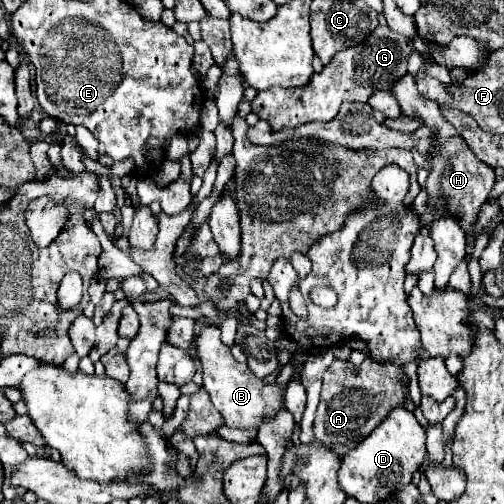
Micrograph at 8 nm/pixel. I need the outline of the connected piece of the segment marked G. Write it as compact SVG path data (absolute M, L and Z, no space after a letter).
M379 26L361 46L351 46L349 50L337 52L323 72L313 74L307 86L301 88L269 88L259 92L251 106L253 112L271 124L273 132L283 128L299 128L307 122L329 122L337 116L343 102L367 102L373 90L389 90L401 74L407 74L407 58L413 52L411 42L389 30L389 26Z

